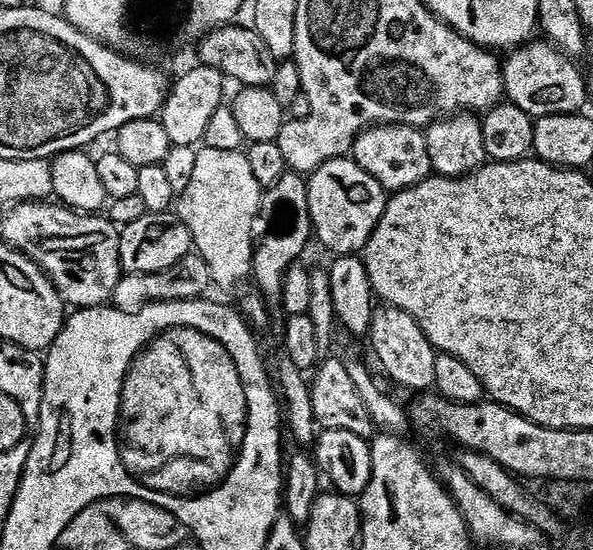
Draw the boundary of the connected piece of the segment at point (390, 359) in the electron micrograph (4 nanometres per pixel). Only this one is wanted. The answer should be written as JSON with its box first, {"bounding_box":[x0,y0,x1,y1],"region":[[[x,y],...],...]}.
{"bounding_box":[368,304,438,389],"region":[[[378,304],[373,311],[369,328],[368,344],[373,344],[373,353],[385,373],[397,385],[405,389],[429,389],[435,386],[435,359],[438,350],[427,339],[419,323],[407,311],[396,309],[394,305]]]}

